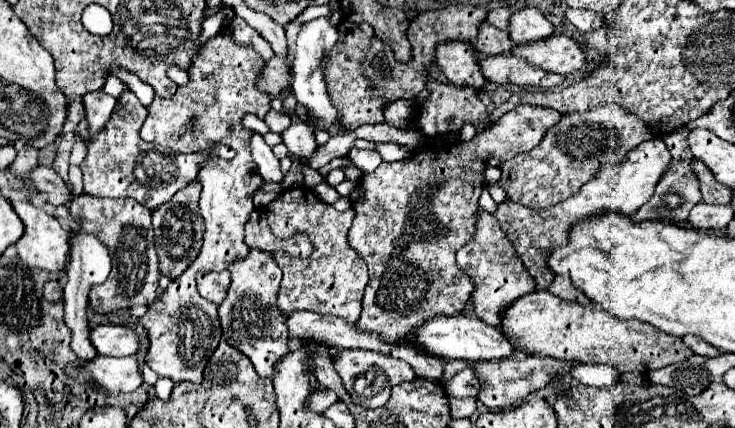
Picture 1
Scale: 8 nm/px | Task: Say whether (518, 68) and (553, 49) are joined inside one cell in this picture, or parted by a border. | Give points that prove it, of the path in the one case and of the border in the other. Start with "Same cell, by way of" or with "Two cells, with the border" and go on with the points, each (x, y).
Two cells, with the border (512, 54), (521, 56), (531, 65), (549, 71), (549, 73), (565, 76)

